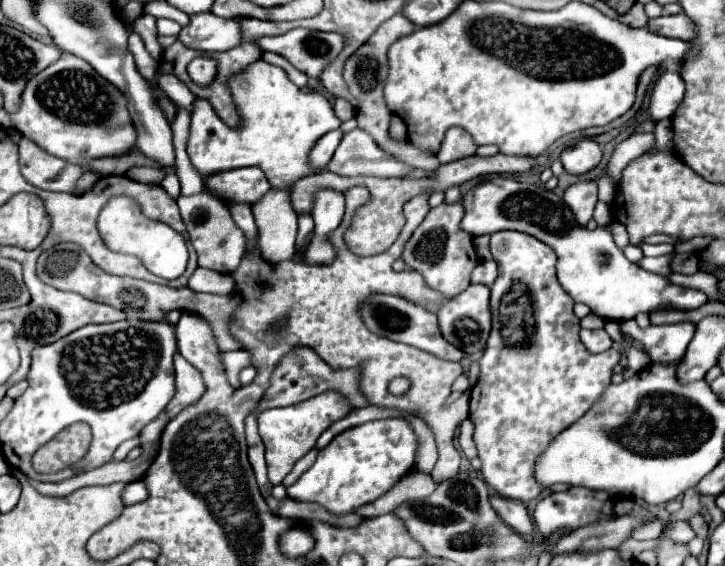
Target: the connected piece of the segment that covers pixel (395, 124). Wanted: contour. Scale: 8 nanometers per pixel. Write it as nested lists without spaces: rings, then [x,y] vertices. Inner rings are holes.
[[[399,13],[399,15],[391,17],[387,23],[383,23],[379,27],[379,31],[375,31],[375,35],[363,47],[359,47],[359,51],[355,51],[355,55],[351,55],[347,59],[347,63],[345,63],[345,81],[351,87],[351,93],[361,101],[359,127],[365,129],[379,143],[379,147],[383,147],[385,151],[391,151],[391,155],[395,155],[399,159],[405,159],[405,163],[411,163],[411,167],[417,167],[417,169],[423,169],[423,171],[435,171],[435,167],[441,165],[437,161],[437,157],[433,153],[421,151],[419,147],[415,147],[413,143],[403,139],[405,137],[405,123],[397,115],[391,121],[391,111],[389,111],[389,107],[385,103],[385,97],[383,97],[383,87],[385,87],[387,75],[389,75],[387,49],[395,43],[395,39],[411,35],[415,29],[417,29],[417,25],[411,23],[405,15]],[[389,125],[391,125],[391,135],[395,139],[389,135]],[[397,139],[403,139],[403,141],[397,141]]]

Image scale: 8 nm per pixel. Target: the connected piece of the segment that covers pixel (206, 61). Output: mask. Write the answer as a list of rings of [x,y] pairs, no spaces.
[[[205,55],[194,58],[187,66],[190,78],[198,85],[209,84],[216,76],[217,62]]]

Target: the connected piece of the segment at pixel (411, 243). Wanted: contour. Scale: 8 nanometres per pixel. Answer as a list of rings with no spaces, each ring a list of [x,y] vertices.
[[[443,203],[439,207],[433,207],[423,219],[423,223],[415,229],[403,251],[403,261],[407,263],[407,267],[419,271],[431,289],[441,291],[449,299],[459,295],[465,287],[469,287],[471,271],[477,265],[473,237],[461,231],[459,227],[461,217],[463,217],[461,203],[453,203],[453,205]]]

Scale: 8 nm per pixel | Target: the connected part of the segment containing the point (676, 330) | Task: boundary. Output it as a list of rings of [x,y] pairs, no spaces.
[[[635,319],[621,321],[619,325],[621,333],[639,341],[655,363],[679,361],[695,333],[695,323],[691,321],[675,325],[651,325],[645,329],[641,329]]]

